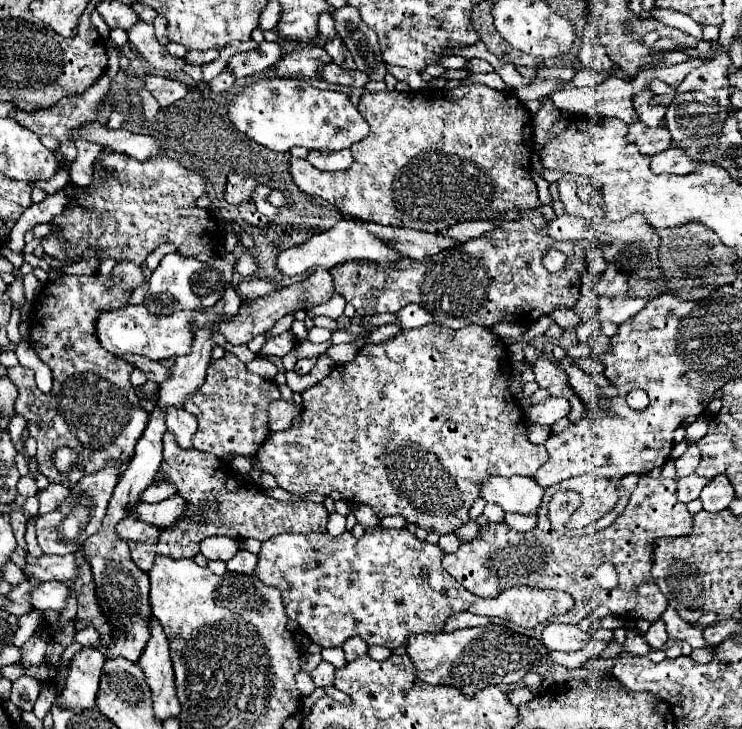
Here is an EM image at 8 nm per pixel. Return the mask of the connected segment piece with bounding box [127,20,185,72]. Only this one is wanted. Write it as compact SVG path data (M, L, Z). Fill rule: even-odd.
M137 22L135 26L131 26L127 30L129 42L135 44L135 48L139 50L139 54L159 72L181 72L181 68L185 66L185 60L175 58L167 52L167 48L163 44L157 42L155 32L153 32L153 24L147 22Z

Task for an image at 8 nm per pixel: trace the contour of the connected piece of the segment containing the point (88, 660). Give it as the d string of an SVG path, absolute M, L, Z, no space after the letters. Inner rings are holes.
M83 648L79 654L75 654L69 664L67 686L57 702L71 710L93 708L99 692L103 662L105 656L97 648Z

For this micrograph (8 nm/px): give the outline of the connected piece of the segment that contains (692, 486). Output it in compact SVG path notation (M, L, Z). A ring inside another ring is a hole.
M691 474L691 476L685 476L685 478L679 478L677 484L679 484L679 490L677 490L677 498L679 502L691 502L695 498L699 498L703 486L707 486L711 482L711 478L701 478L697 474Z

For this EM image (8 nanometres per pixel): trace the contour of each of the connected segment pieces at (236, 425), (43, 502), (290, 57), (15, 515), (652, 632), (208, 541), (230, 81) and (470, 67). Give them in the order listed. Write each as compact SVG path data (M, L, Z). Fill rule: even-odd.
M225 352L221 360L213 360L209 364L207 378L201 390L185 398L183 408L191 412L199 422L199 428L193 434L193 448L201 452L211 452L219 458L227 454L255 456L257 448L269 434L267 406L279 398L281 394L273 380L265 380L257 374L249 374L245 364L237 356Z
M49 484L45 490L39 490L37 496L39 496L39 514L47 514L59 506L61 498L65 500L69 496L69 488L61 484Z
M307 46L301 50L295 50L287 54L277 66L277 76L307 76L307 78L319 78L317 68L323 64L329 64L331 58L321 46Z
M11 512L11 526L13 526L13 534L17 538L17 544L27 550L25 544L25 526L27 526L27 518L21 512Z
M661 620L653 622L651 628L645 632L645 640L651 646L651 650L663 650L663 646L669 642L665 622L661 622Z
M211 536L205 538L201 542L201 554L207 560L231 560L235 554L239 552L239 544L233 538L225 538L225 536Z
M223 70L215 80L211 80L207 84L207 88L213 92L227 92L233 84L235 84L235 76L231 76L227 70Z
M473 58L473 60L467 60L465 70L467 70L469 74L475 74L475 72L493 72L493 66L491 66L491 64L487 64L485 60Z

